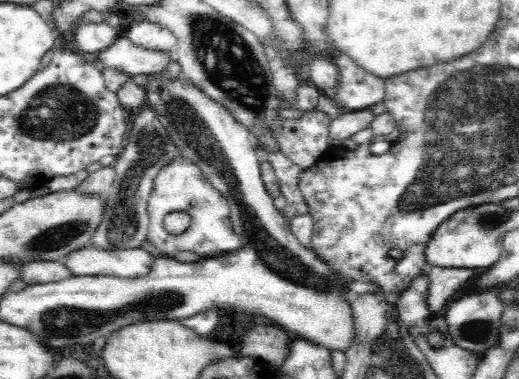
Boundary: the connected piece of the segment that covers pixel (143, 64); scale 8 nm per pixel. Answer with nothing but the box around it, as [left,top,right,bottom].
[85,34,174,77]

